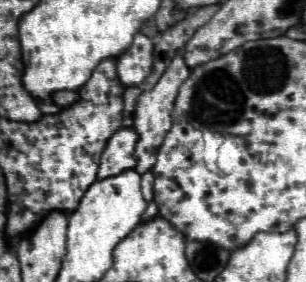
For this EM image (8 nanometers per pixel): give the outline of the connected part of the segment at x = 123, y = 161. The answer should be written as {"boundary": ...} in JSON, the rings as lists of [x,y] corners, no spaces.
{"boundary":[[[120,128],[106,144],[100,168],[98,168],[98,178],[108,178],[116,176],[128,168],[136,166],[134,158],[134,148],[138,142],[138,132],[134,128]]]}

